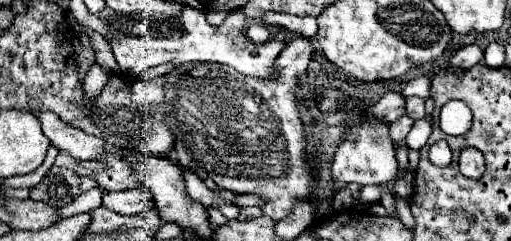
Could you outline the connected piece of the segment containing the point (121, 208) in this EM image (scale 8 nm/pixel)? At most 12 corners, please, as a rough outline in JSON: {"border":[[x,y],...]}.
{"border":[[145,188],[103,192],[103,206],[121,216],[153,208]]}

